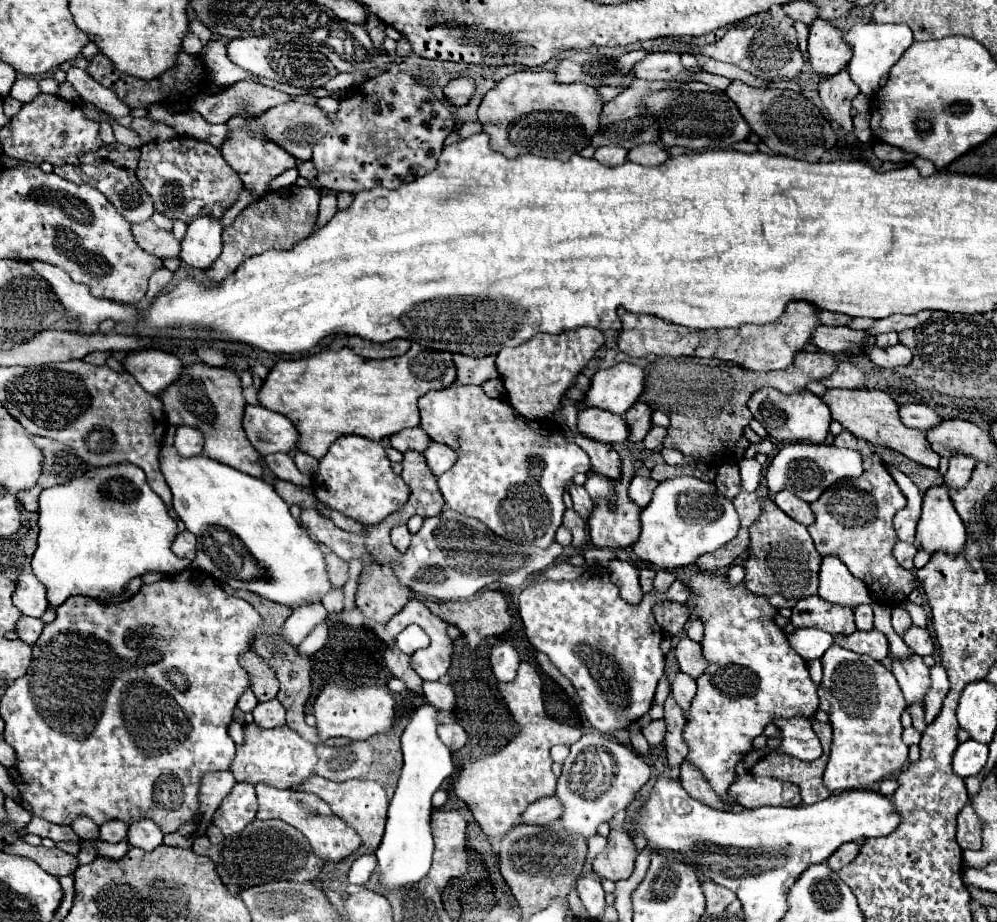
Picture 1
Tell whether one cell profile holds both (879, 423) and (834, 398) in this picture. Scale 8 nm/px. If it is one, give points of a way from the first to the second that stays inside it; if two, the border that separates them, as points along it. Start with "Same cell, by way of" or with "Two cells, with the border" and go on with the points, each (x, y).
Same cell, by way of (874, 425)

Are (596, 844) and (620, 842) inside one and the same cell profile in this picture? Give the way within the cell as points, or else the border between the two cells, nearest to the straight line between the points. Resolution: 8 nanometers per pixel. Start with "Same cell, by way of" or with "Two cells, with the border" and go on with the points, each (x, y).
Two cells, with the border (594, 874), (593, 860), (595, 860), (595, 856), (597, 856), (597, 854), (603, 852), (603, 850), (607, 848), (607, 844), (609, 843), (608, 837)

